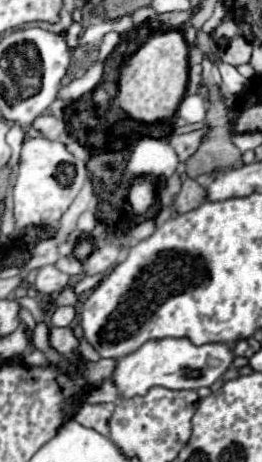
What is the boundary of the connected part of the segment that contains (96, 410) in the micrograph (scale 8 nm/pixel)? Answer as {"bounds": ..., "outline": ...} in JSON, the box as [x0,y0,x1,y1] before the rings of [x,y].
{"bounds":[74,403,112,435],"outline":[[[84,403],[78,413],[74,415],[74,419],[90,429],[96,429],[102,435],[108,435],[108,419],[112,417],[112,411],[106,405],[90,405]]]}

